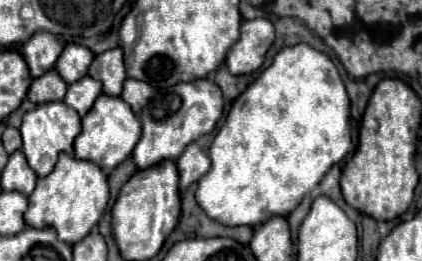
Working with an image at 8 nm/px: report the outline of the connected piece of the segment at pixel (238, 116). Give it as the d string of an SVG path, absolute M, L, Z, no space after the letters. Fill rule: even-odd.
M305 43L285 47L273 57L273 63L257 81L233 101L223 127L209 147L211 169L199 179L195 199L199 207L221 225L257 227L273 215L287 217L301 199L319 185L331 165L339 163L351 149L349 97L335 63Z

